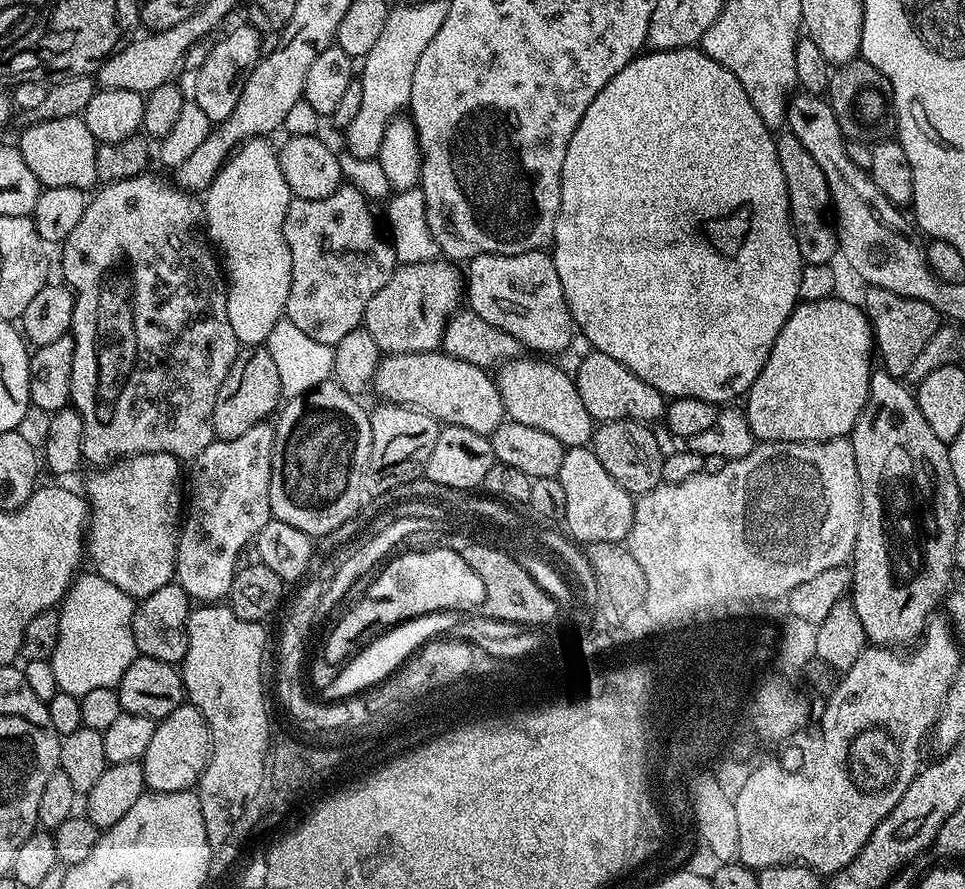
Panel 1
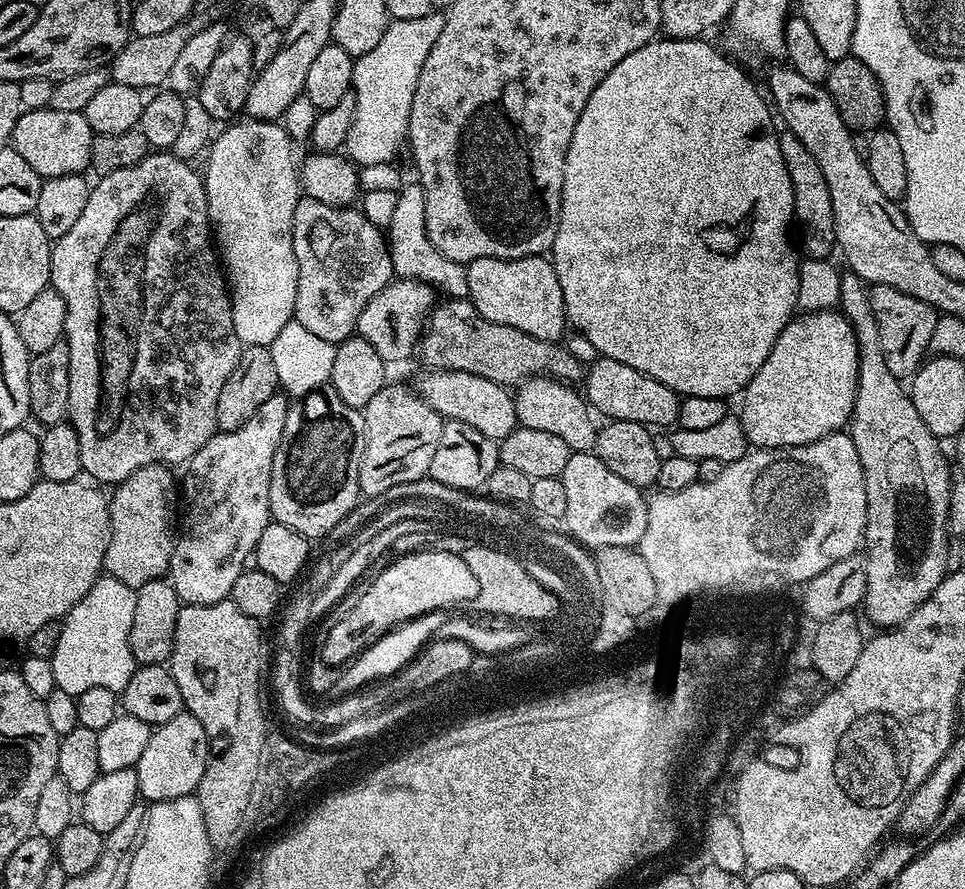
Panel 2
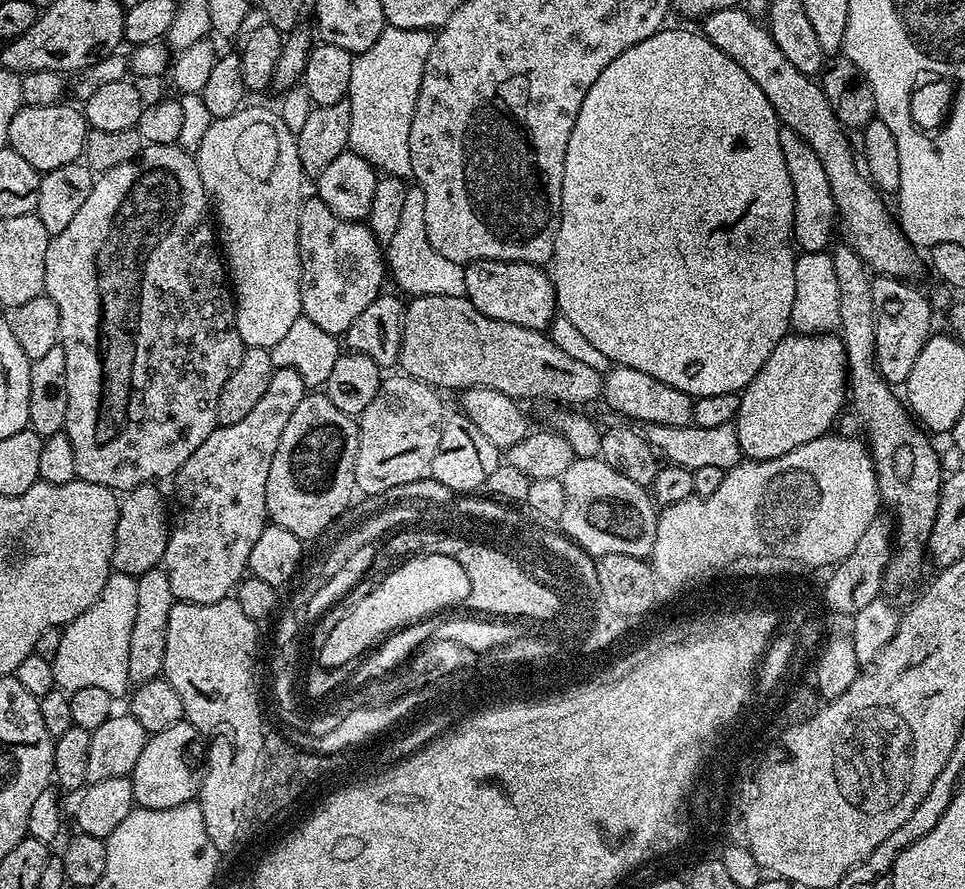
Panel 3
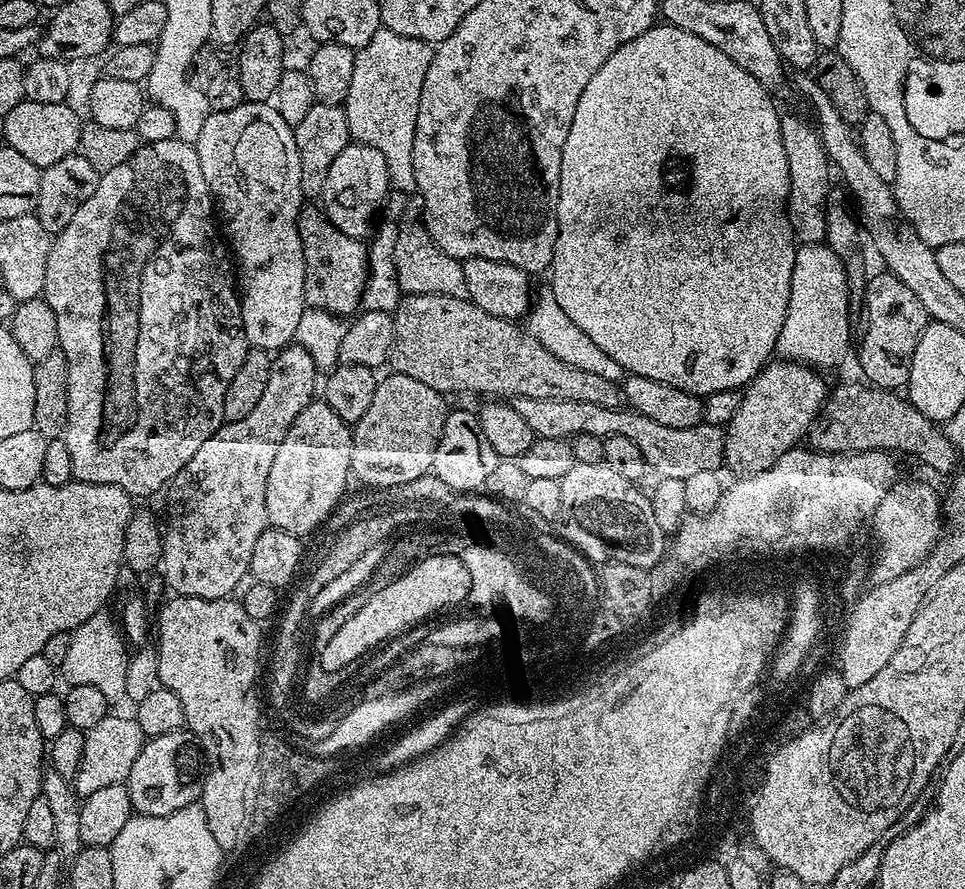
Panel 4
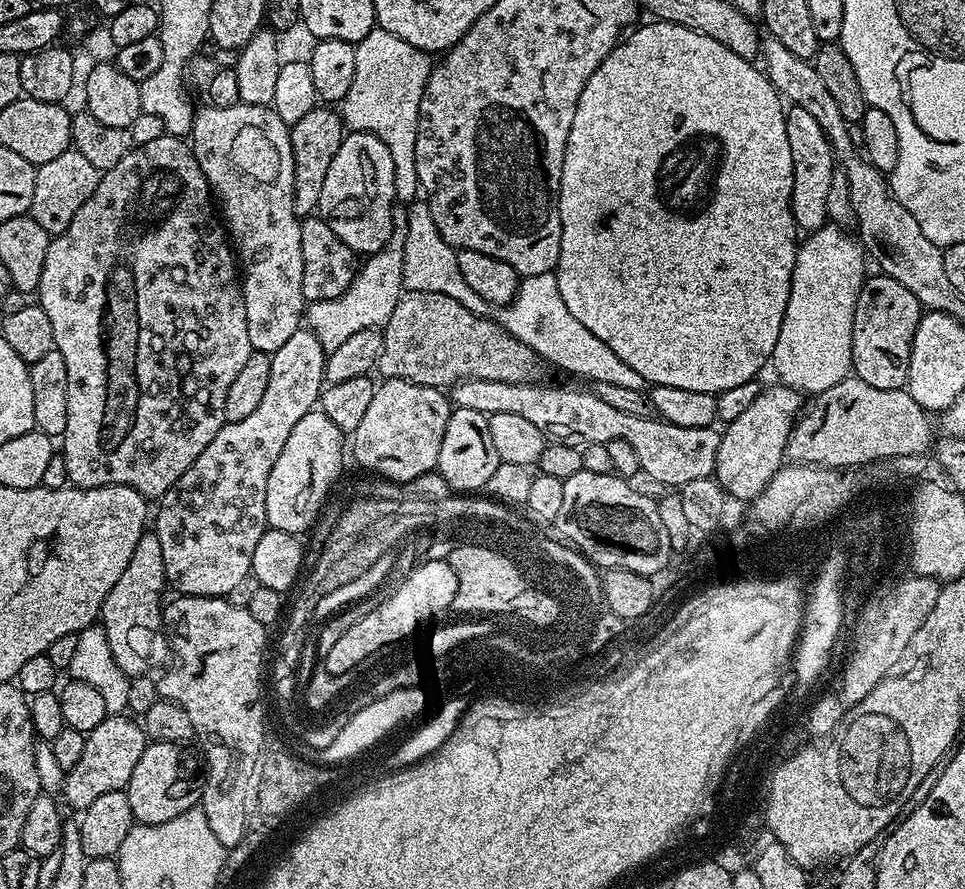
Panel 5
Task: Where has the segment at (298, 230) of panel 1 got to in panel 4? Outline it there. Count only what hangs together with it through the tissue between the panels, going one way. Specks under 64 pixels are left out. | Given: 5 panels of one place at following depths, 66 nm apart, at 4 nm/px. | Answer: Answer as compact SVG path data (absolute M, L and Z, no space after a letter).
M305 207L301 211L300 241L304 251L305 305L332 316L351 317L361 307L364 288L368 284L369 249L365 241L342 234L342 230L333 226L319 207Z

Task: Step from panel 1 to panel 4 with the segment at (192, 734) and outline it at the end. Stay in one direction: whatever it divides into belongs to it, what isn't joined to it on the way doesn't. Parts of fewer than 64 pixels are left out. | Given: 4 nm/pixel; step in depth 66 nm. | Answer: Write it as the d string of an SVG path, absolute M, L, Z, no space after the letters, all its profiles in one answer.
M188 730L151 737L145 743L142 754L138 754L126 783L132 811L142 816L174 814L174 810L182 810L182 806L197 803L200 791L204 788L204 781L202 749L196 737Z

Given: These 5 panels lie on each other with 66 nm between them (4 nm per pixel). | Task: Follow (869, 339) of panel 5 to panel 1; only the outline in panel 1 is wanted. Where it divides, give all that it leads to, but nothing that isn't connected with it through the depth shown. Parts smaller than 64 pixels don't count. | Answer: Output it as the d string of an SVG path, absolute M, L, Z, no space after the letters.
M871 286L863 289L862 307L872 323L874 348L883 371L897 378L907 377L914 358L926 347L926 342L934 338L934 334L942 326L940 313L926 302L918 302L914 298L906 298L902 294L894 294L894 290L882 290Z

